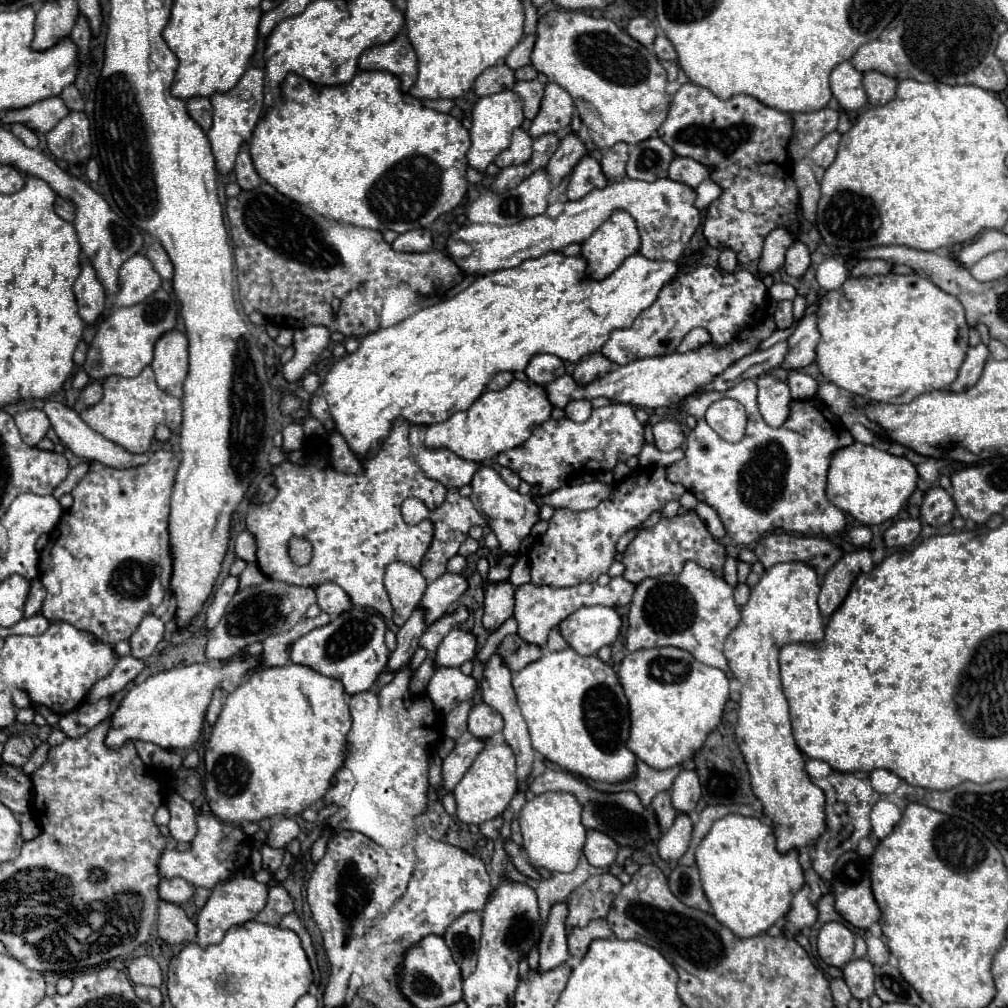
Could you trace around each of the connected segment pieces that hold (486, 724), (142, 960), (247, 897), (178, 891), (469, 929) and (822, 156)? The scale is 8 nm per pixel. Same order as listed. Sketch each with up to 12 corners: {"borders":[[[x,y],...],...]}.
{"borders":[[[486,703],[472,707],[468,731],[490,739],[504,729],[504,719]],[[138,957],[128,967],[136,985],[162,985],[162,969],[152,957]],[[254,877],[222,881],[196,917],[198,945],[252,921],[268,885]],[[162,879],[160,899],[182,905],[188,901],[188,881]],[[482,913],[458,917],[444,933],[468,977],[476,967]],[[828,133],[812,151],[810,161],[828,169],[836,159],[840,133]]]}

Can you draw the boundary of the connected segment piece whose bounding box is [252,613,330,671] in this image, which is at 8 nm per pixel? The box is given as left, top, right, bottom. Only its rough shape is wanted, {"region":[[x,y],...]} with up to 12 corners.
{"region":[[326,613],[302,619],[290,631],[270,635],[262,645],[260,665],[282,667],[290,661],[290,645],[330,621]]}

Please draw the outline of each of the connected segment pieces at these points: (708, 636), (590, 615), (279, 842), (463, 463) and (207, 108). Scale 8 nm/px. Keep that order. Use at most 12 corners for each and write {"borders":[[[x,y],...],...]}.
{"borders":[[[688,561],[644,579],[626,649],[678,647],[734,673],[732,587]],[[582,607],[560,623],[578,655],[612,645],[622,627],[612,607]],[[280,819],[266,845],[284,849],[300,833],[294,819]],[[448,449],[416,451],[426,477],[444,487],[468,485],[480,463]],[[206,97],[186,101],[188,115],[208,131],[212,105]]]}

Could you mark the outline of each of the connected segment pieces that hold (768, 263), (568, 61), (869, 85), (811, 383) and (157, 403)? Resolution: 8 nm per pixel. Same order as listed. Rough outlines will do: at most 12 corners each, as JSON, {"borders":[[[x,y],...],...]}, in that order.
{"borders":[[[774,229],[758,263],[760,279],[784,265],[786,249],[794,237]],[[538,19],[532,67],[596,147],[648,139],[666,71],[610,19]],[[878,71],[864,73],[868,103],[886,105],[898,81]],[[802,371],[788,373],[792,399],[812,399],[818,381]],[[150,367],[106,377],[104,397],[80,417],[132,451],[146,453],[158,425],[182,423],[180,399]]]}

